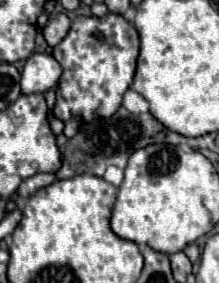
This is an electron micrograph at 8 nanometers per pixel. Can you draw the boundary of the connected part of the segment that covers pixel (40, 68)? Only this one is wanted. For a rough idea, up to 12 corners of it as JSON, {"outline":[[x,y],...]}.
{"outline":[[33,53],[21,73],[21,93],[57,85],[61,65]]}

